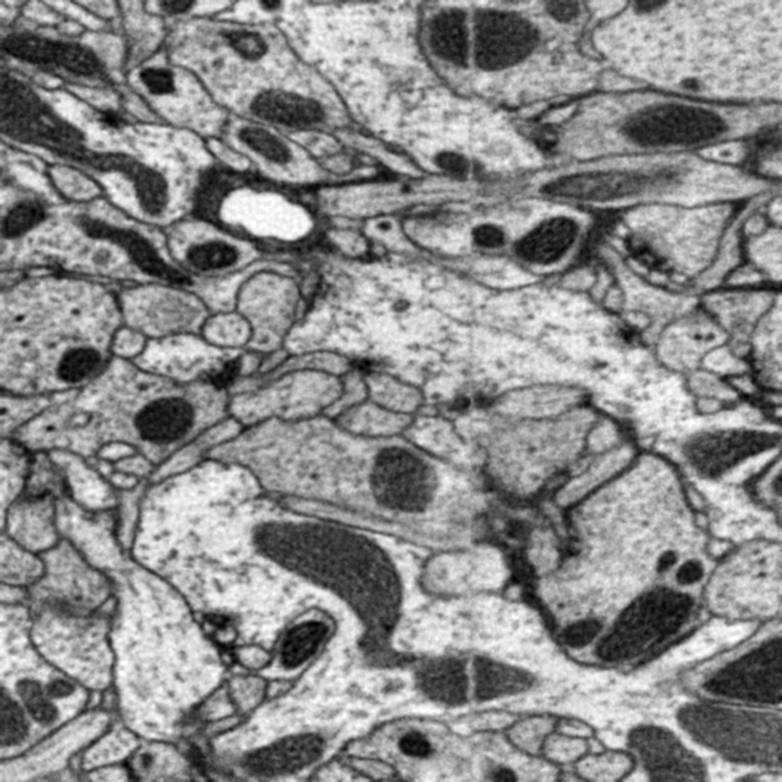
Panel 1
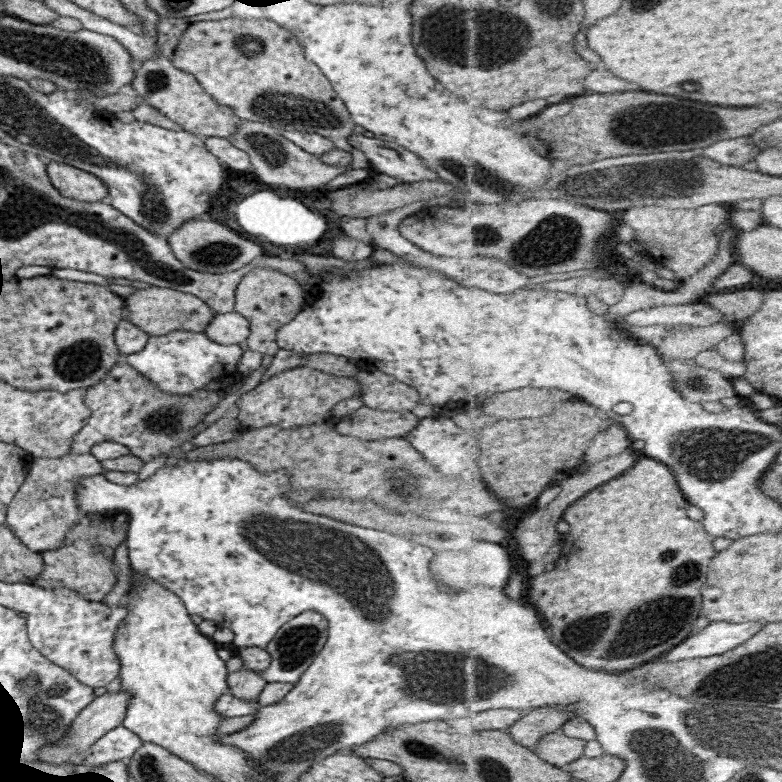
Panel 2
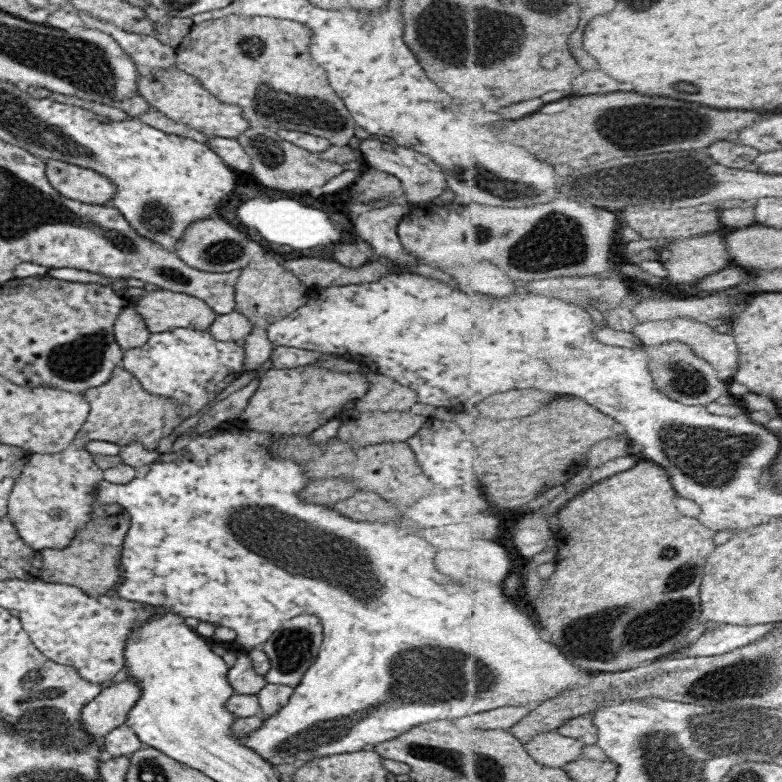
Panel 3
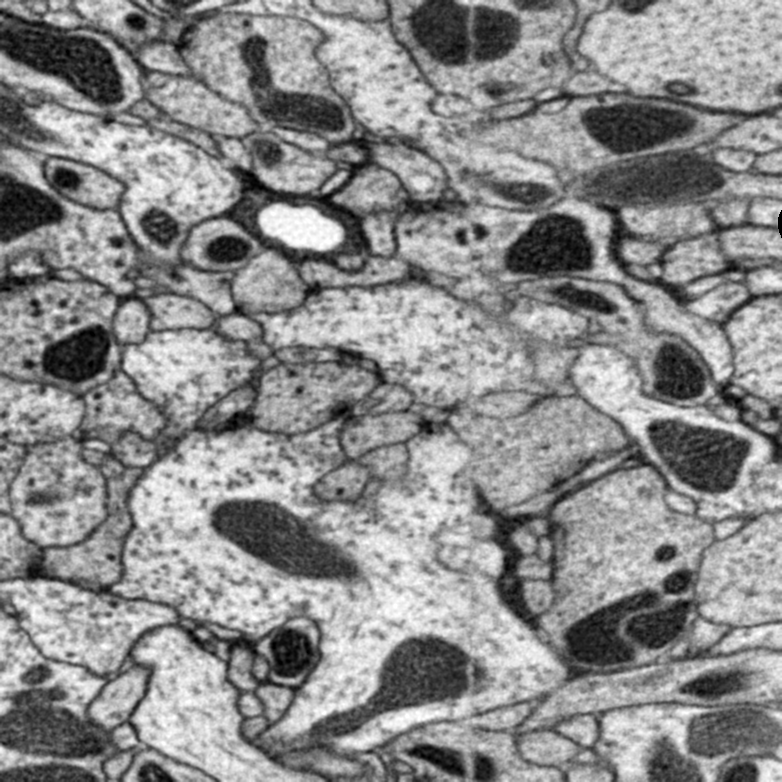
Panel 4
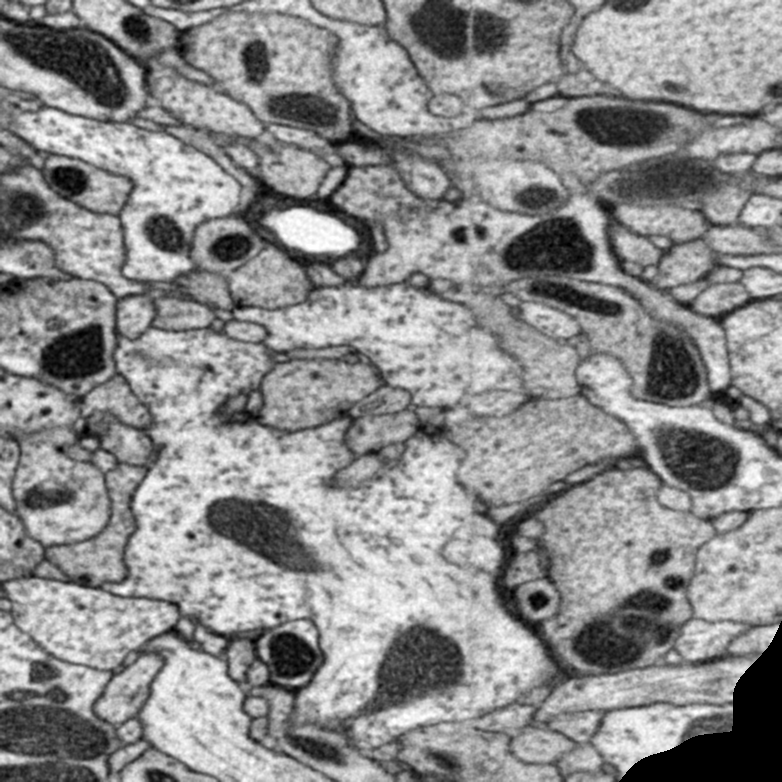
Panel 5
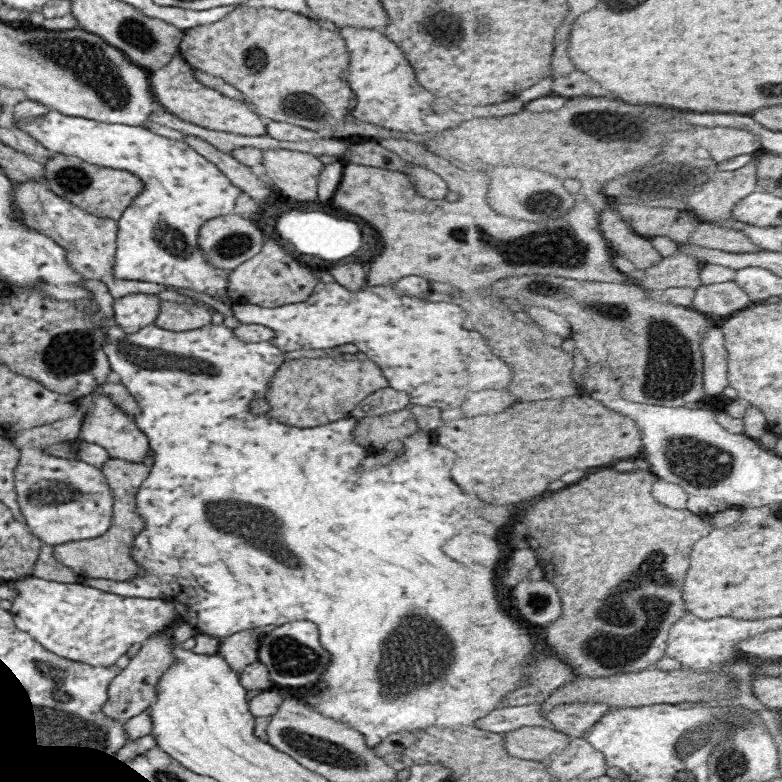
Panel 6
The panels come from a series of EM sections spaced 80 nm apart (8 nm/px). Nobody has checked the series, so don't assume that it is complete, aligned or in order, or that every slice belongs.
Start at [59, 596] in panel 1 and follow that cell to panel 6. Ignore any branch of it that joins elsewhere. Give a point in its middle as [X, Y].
[108, 557]

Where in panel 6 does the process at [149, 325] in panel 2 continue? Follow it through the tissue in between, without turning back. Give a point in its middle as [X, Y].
[173, 316]

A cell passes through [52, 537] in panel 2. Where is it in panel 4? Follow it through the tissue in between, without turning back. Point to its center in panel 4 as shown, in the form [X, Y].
[61, 522]

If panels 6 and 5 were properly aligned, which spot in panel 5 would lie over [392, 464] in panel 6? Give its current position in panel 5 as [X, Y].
[392, 464]

